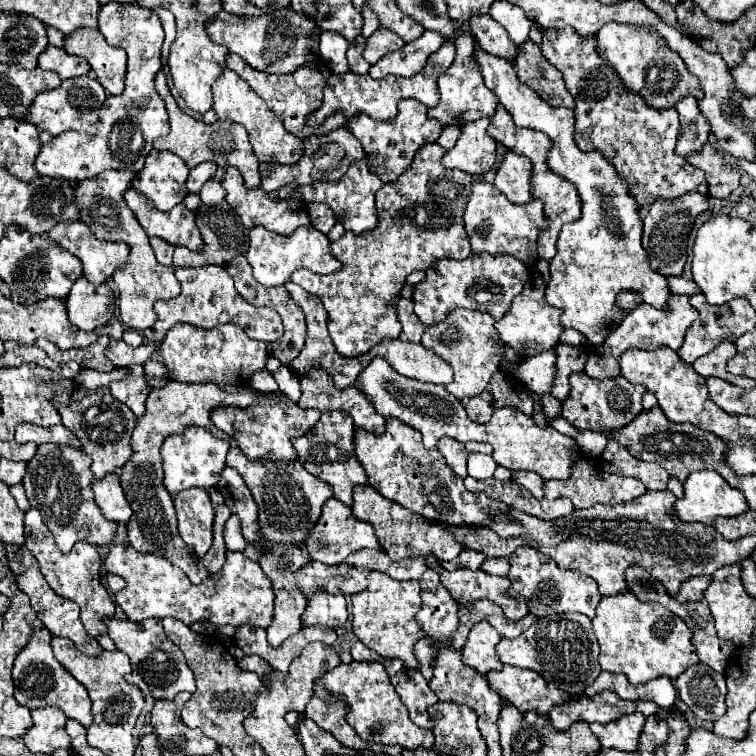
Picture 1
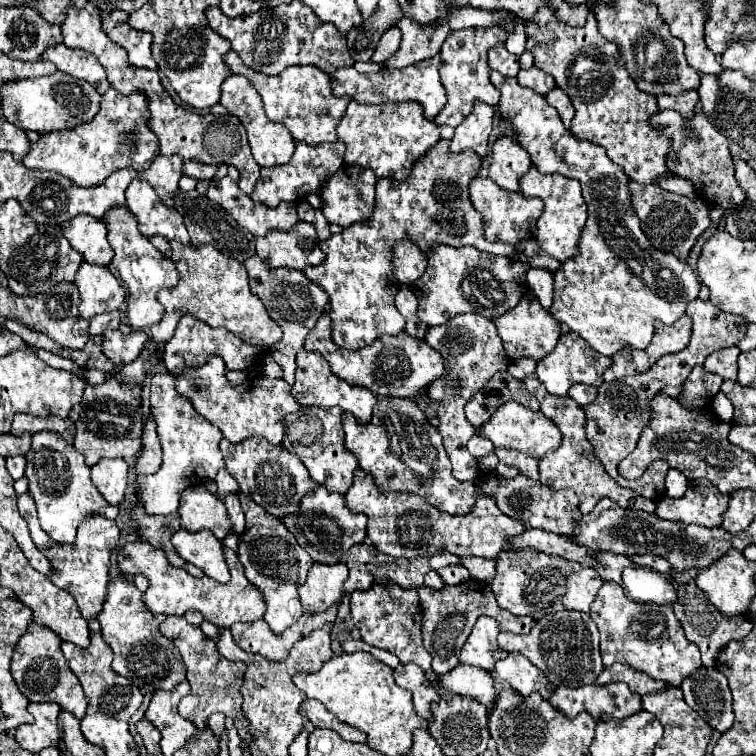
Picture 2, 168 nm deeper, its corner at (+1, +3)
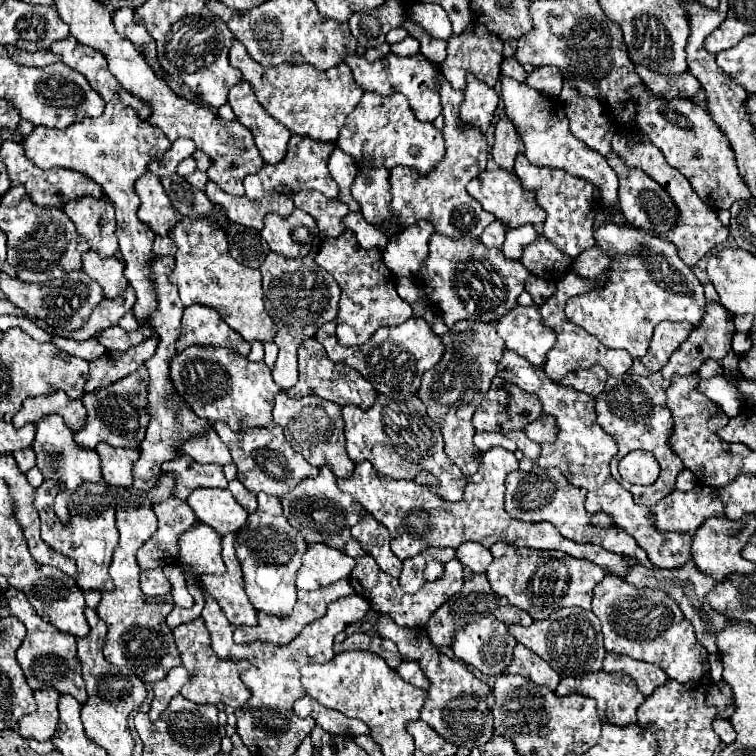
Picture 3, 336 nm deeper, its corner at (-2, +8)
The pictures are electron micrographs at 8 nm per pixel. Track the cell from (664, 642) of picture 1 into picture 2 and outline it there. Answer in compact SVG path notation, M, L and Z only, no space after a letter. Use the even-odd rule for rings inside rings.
M606 581L600 587L590 609L590 617L600 631L604 665L626 663L636 671L642 671L654 679L662 679L674 687L678 687L684 677L692 675L702 665L698 647L684 637L682 625L678 623L670 605L632 601L614 581Z

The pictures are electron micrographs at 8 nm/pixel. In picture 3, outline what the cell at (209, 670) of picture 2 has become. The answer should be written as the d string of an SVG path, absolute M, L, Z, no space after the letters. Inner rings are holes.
M197 618L195 622L177 626L173 630L173 636L175 636L177 650L181 654L181 664L189 672L189 682L183 686L187 700L191 700L195 704L223 702L223 704L233 704L235 708L239 708L241 704L245 704L251 698L249 690L243 686L243 682L239 678L239 674L250 668L250 662L248 660L232 662L217 658L217 654L213 654L213 650L211 650L211 636L205 628L203 618Z

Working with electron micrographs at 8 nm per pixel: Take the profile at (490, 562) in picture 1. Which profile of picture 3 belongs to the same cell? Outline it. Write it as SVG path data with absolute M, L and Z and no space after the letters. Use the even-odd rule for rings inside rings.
M465 542L465 544L461 544L455 550L455 554L457 554L457 560L463 566L471 568L473 572L485 572L487 566L489 566L489 562L491 562L491 552L485 546L479 546L477 542Z

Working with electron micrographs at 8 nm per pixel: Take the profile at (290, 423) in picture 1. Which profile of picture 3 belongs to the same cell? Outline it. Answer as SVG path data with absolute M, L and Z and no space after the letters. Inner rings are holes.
M189 346L173 358L171 380L199 418L207 418L209 422L223 420L233 430L253 426L267 428L273 424L271 410L279 386L273 382L271 370L265 362L249 362L245 356L225 348Z

